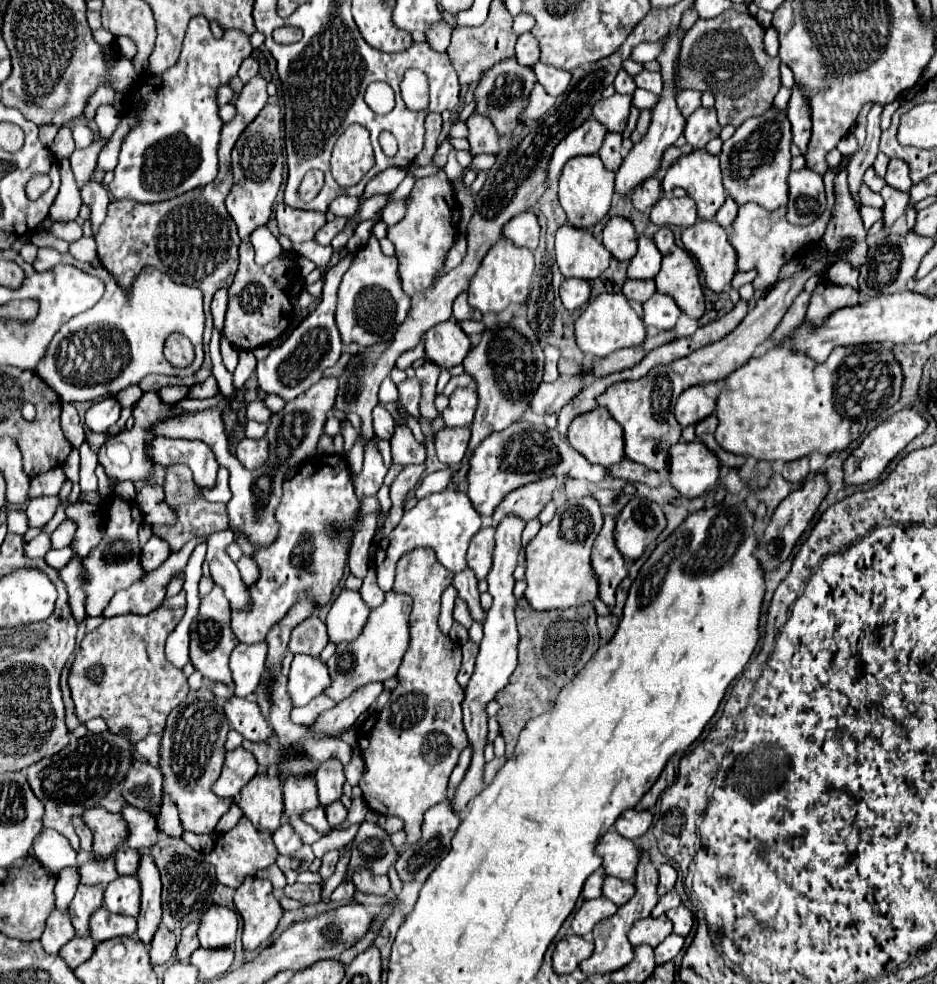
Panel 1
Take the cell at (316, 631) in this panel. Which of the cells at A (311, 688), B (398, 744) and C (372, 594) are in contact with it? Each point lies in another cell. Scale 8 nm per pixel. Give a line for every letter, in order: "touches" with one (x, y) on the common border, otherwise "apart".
A: touches (307, 654)
B: apart
C: apart

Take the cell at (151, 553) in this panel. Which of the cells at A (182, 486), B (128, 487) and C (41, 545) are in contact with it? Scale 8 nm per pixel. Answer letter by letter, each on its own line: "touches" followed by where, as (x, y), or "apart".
A: touches (164, 541)
B: apart
C: apart

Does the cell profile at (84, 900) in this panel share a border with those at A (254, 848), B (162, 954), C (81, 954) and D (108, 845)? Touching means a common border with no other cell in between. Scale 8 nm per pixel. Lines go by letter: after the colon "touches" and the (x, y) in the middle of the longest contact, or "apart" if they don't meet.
A: apart
B: apart
C: touches (81, 937)
D: apart

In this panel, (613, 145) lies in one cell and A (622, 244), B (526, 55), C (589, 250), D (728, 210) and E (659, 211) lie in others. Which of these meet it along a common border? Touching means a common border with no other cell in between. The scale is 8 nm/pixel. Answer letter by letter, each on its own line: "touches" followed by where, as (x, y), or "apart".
A: apart
B: apart
C: apart
D: apart
E: apart

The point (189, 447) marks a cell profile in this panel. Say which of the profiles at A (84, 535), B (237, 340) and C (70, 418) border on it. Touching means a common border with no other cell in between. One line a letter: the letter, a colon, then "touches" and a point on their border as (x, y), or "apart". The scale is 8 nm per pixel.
A: apart
B: apart
C: apart

